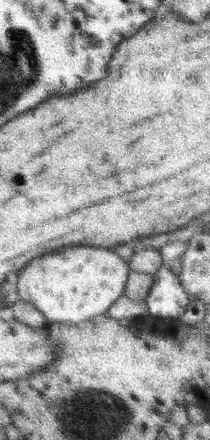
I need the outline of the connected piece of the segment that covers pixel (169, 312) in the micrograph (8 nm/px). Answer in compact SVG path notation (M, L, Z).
M165 265L154 274L153 284L145 299L148 314L159 318L179 318L192 297L180 283L177 269Z

